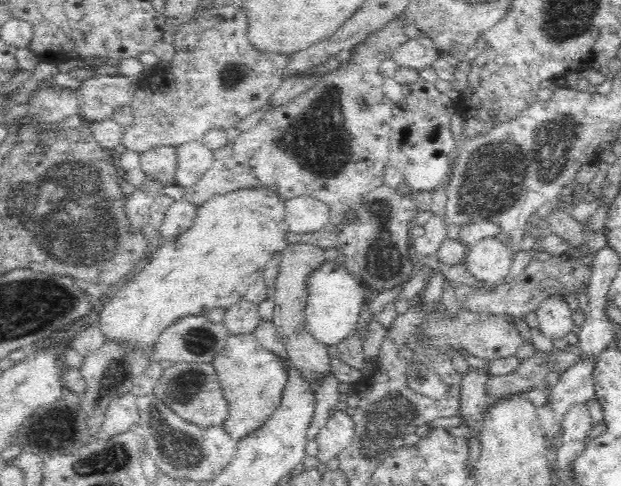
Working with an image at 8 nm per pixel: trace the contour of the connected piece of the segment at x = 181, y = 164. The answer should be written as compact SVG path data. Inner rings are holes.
M187 141L177 146L175 184L192 187L213 164L213 150L203 141Z

